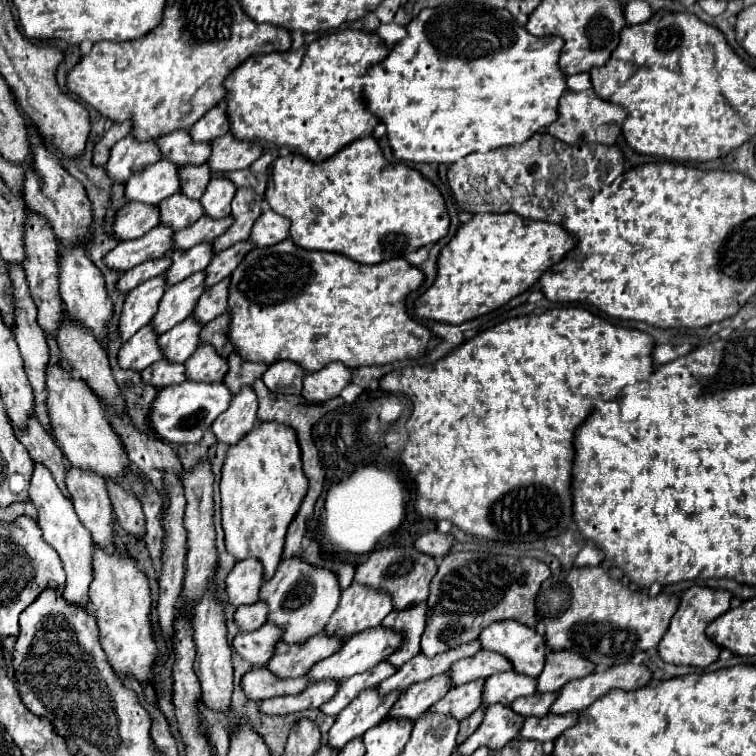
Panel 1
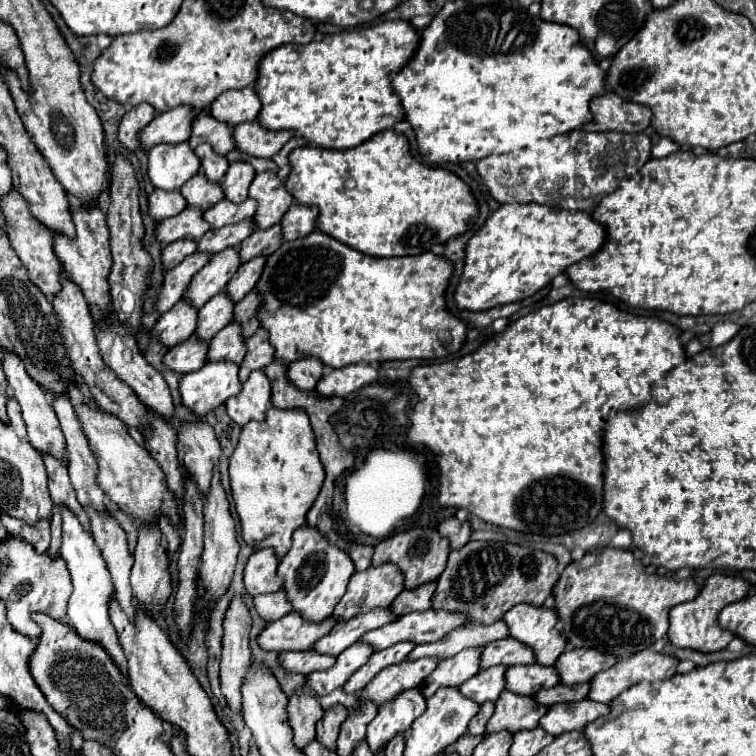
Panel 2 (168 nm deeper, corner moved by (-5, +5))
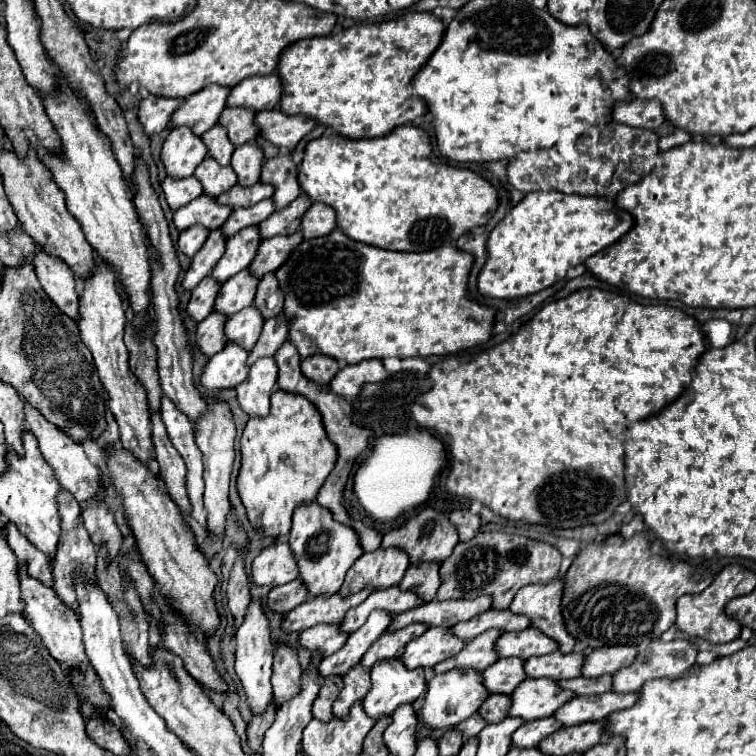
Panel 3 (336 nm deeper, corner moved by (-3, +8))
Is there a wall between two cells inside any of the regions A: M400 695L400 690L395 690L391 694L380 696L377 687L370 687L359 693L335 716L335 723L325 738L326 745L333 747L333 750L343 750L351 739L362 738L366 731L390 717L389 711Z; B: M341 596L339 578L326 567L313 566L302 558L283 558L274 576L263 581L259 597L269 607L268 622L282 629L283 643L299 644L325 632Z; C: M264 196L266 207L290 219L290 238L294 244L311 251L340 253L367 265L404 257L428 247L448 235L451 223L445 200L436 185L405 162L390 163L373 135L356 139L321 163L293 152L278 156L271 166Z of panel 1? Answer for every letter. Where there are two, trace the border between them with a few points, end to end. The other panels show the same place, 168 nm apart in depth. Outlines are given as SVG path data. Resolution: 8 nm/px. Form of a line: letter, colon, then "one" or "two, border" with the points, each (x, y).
A: one
B: one
C: one

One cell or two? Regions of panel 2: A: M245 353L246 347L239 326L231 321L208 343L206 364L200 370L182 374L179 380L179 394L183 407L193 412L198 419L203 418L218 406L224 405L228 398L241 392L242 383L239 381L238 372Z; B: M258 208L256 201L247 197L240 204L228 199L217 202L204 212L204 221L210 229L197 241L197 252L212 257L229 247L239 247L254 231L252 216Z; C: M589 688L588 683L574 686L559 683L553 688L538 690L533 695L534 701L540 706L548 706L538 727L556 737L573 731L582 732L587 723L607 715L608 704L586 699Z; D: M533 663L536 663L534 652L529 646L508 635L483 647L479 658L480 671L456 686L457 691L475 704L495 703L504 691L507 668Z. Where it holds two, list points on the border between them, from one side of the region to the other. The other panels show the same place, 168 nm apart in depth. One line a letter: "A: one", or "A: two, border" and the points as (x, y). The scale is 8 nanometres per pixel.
A: two, border (207, 361), (230, 361), (238, 367)
B: two, border (250, 220), (248, 218), (236, 223), (223, 225), (217, 229), (209, 229)
C: two, border (585, 699), (559, 702), (548, 707)
D: two, border (507, 667), (498, 664), (480, 670)

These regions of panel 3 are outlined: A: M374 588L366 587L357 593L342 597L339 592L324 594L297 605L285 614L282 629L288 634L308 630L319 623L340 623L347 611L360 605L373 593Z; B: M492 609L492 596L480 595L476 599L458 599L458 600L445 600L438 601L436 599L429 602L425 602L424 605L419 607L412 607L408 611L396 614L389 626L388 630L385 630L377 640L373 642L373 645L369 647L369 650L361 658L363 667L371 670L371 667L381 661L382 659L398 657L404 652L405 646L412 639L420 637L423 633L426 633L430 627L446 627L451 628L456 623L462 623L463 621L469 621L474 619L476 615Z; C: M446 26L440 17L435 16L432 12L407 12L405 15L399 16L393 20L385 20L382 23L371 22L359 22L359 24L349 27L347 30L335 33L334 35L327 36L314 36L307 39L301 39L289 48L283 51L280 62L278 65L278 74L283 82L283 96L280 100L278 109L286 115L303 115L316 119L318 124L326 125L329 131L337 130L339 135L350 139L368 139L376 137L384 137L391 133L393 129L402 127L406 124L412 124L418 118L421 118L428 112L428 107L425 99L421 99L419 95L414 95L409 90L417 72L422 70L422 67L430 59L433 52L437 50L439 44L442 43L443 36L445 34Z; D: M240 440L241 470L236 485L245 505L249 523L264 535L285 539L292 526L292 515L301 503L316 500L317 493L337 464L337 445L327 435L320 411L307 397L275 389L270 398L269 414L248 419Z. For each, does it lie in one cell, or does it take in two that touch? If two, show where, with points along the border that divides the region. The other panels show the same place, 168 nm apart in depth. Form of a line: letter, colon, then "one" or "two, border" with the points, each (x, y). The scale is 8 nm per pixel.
A: one
B: two, border (429, 628), (423, 622), (411, 622), (406, 626), (388, 630)
C: one
D: one

